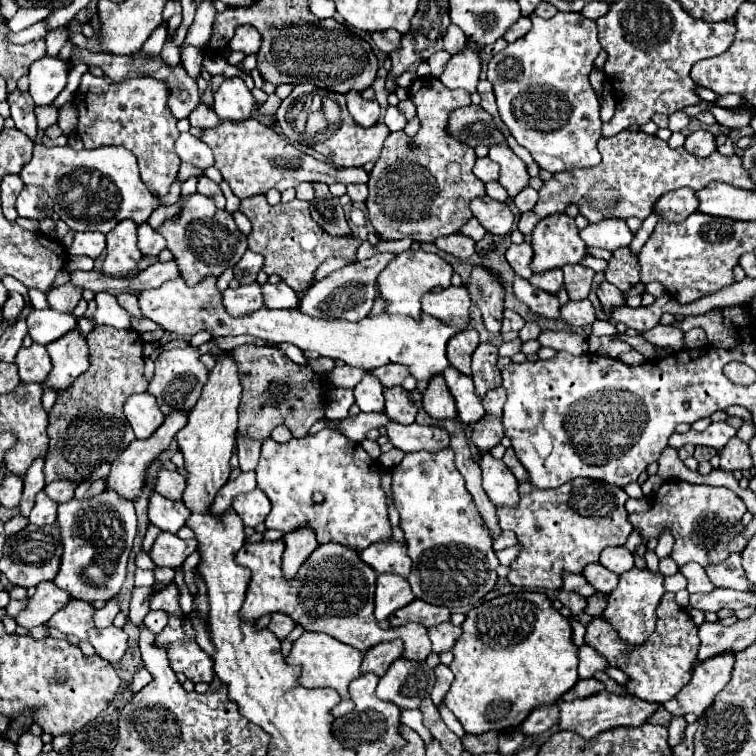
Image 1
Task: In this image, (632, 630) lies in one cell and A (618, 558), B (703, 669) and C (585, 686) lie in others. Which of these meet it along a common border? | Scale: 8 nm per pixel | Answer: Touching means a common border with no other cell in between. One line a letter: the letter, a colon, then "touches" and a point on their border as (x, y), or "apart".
A: touches (626, 570)
B: apart
C: apart

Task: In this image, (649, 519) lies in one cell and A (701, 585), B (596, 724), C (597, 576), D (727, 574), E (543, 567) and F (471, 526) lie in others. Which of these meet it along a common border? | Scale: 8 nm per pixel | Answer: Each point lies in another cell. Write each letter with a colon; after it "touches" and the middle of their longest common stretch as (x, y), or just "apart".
A: touches (693, 561)
B: apart
C: apart
D: touches (724, 560)
E: touches (630, 521)
F: apart

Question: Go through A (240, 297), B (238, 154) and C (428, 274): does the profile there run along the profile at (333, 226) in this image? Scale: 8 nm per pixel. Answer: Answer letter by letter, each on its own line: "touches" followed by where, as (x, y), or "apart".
A: apart
B: touches (321, 182)
C: apart

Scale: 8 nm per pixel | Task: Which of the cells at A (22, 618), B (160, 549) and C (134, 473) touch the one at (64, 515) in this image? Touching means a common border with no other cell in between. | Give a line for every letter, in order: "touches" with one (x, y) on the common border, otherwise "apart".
A: touches (61, 588)
B: apart
C: touches (119, 494)

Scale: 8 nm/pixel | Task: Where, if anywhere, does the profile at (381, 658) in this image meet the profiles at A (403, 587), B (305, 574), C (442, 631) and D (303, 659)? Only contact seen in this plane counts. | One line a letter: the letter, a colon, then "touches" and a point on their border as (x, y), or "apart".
A: apart
B: touches (388, 640)
C: apart
D: touches (361, 662)

